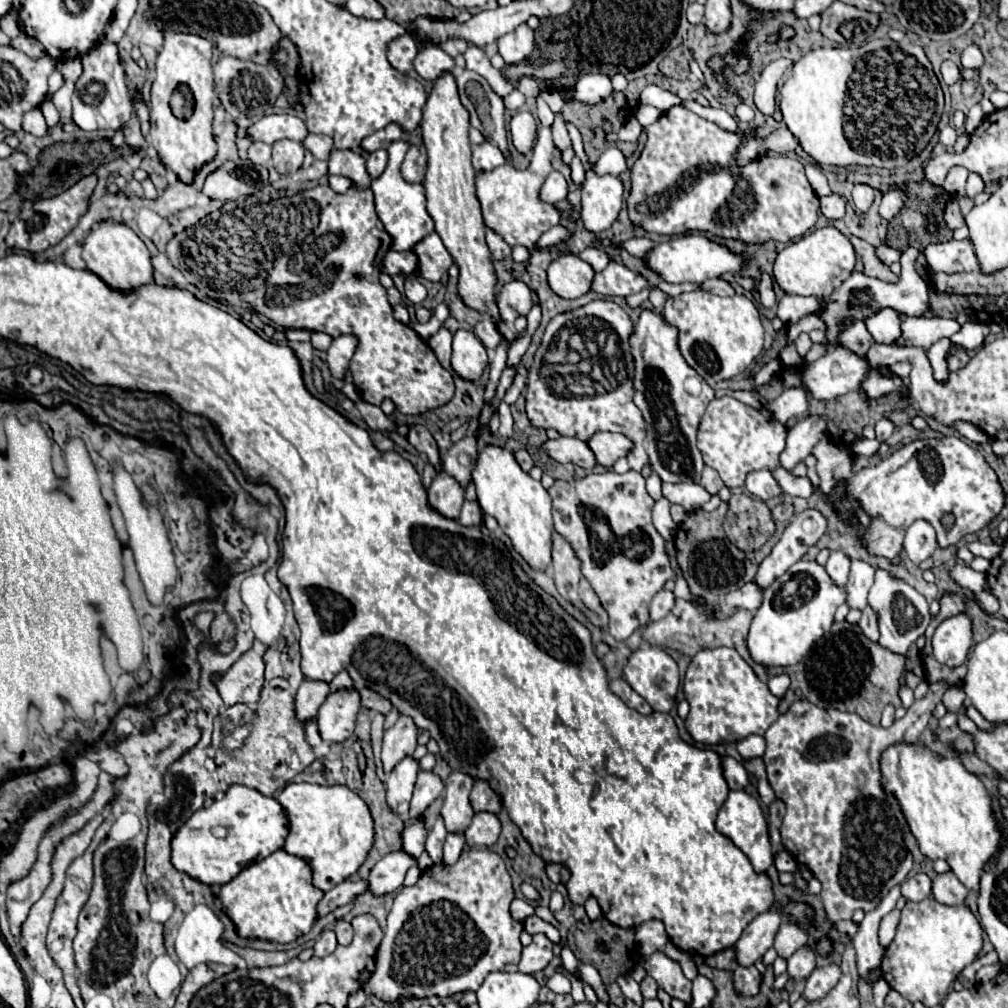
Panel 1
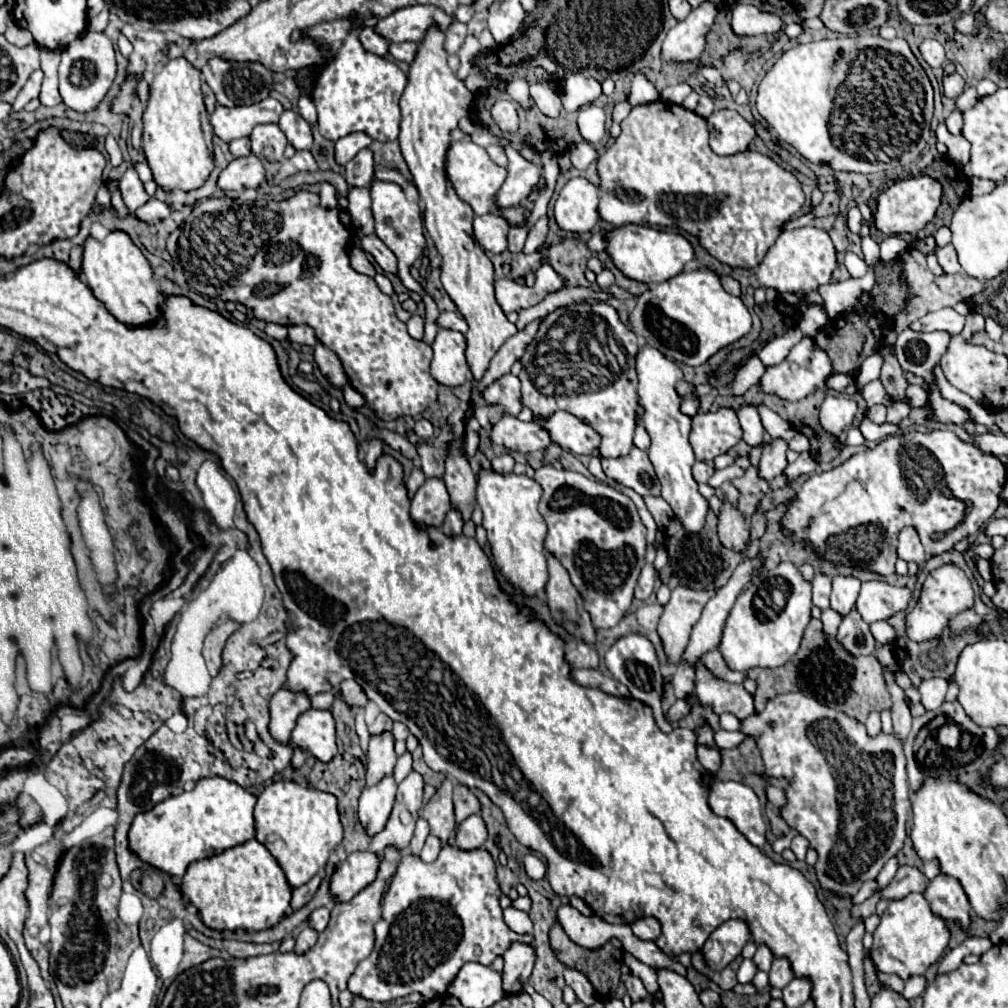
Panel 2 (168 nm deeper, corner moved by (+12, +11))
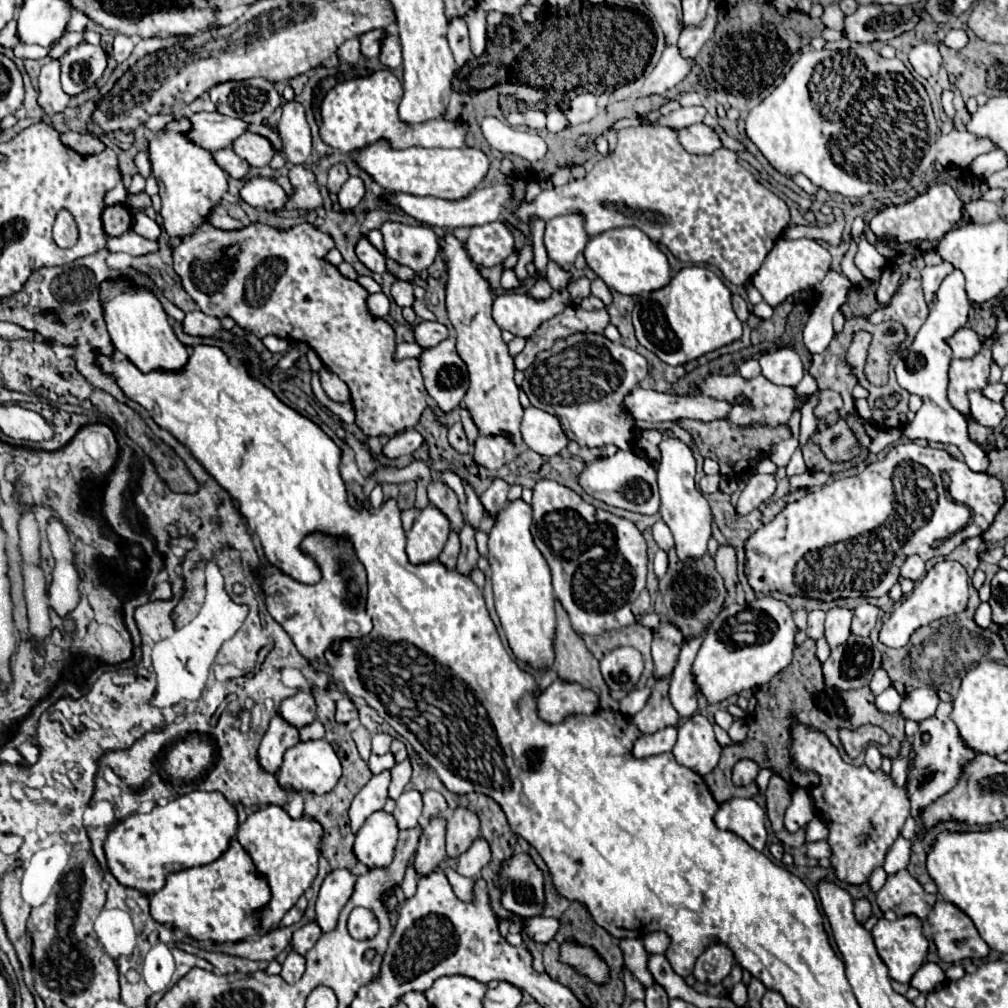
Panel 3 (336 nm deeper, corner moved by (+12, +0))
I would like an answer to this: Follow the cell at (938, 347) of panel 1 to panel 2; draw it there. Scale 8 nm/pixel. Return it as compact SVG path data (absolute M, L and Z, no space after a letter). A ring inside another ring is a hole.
M936 368L936 376L940 376L940 392L944 392L944 398L948 398L948 400L956 402L960 408L964 408L964 410L970 414L970 418L976 420L978 424L988 426L988 428L994 424L994 414L992 414L992 410L988 410L986 406L982 406L982 404L980 404L978 400L974 400L972 396L960 392L960 390L956 390L956 388L952 388L952 386L948 384L948 380L942 376L942 370L940 370L940 368Z

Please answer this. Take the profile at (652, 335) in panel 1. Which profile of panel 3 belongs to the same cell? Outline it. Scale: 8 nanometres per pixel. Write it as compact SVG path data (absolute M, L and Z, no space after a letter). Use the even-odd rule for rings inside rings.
M664 437L658 443L658 449L660 449L660 461L656 463L656 473L658 473L658 487L660 487L660 497L662 497L660 515L676 539L678 557L698 559L706 553L706 545L712 535L712 511L710 511L708 501L696 489L696 483L694 483L696 459L690 447L678 437Z

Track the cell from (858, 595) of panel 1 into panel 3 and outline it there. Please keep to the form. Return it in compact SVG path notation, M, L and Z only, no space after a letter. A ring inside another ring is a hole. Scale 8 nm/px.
M832 607L826 615L826 641L832 649L846 643L850 637L850 623L852 623L852 609L846 607Z

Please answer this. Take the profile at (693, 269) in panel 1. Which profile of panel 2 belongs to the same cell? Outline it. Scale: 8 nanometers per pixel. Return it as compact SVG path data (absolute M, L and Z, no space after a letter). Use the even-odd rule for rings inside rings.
M624 224L620 228L612 228L604 234L606 240L606 252L612 258L614 266L628 278L636 282L666 282L672 276L680 274L684 264L694 260L694 250L686 238L674 232L656 230L650 226L640 224Z

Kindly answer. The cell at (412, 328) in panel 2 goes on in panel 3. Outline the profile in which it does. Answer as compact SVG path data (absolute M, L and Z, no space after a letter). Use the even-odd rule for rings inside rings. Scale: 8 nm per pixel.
M404 341L396 347L396 359L406 359L406 357L420 357L422 355L422 347L416 341Z

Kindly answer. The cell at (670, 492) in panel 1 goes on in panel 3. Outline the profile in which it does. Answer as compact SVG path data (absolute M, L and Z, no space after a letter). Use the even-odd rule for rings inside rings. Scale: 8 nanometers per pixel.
M618 451L614 457L592 461L590 465L584 467L580 475L580 485L586 489L588 495L626 511L654 515L660 505L656 469L648 459L644 459L642 455L636 455L634 451Z

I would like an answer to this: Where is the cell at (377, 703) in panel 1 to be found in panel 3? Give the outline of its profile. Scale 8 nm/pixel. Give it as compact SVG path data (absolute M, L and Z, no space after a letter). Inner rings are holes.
M338 697L336 701L336 721L338 723L348 723L350 719L358 719L358 709L348 697Z

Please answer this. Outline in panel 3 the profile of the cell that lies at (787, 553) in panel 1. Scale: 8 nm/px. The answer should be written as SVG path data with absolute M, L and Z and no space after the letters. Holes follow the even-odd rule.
M708 623L704 627L704 631L696 639L686 641L686 645L680 651L680 661L678 661L678 665L674 667L674 673L672 673L670 701L672 701L674 709L678 711L678 715L686 717L686 719L692 717L696 713L696 709L698 709L700 689L696 687L696 683L692 679L692 663L696 659L696 651L700 649L700 643L704 641L704 635L706 635L710 625L712 623Z

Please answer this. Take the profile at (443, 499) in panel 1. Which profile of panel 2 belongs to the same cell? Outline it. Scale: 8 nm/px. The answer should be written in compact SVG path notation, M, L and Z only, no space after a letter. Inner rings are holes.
M428 478L412 498L410 518L420 528L428 526L440 528L448 510L450 510L450 500L444 482L440 478Z

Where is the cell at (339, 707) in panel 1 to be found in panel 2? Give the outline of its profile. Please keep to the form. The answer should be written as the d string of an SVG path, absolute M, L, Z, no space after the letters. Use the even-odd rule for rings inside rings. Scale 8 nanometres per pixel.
M308 710L296 722L292 730L290 742L304 752L312 754L320 762L330 762L336 754L336 732L334 732L334 718L326 710Z

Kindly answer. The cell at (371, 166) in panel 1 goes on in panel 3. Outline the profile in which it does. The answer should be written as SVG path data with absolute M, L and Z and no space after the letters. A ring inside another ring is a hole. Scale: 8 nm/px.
M350 177L338 191L338 203L344 211L352 211L364 197L364 181L360 177Z

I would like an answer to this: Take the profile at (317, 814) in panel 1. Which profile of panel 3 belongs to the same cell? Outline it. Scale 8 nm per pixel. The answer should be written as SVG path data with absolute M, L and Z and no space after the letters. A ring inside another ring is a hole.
M266 805L238 827L238 843L248 851L258 871L268 875L268 883L272 889L272 901L268 903L268 911L260 913L262 929L272 929L282 921L284 913L298 901L298 897L312 885L318 873L320 859L320 843L324 837L324 829L312 817L292 819L286 809L278 805Z

